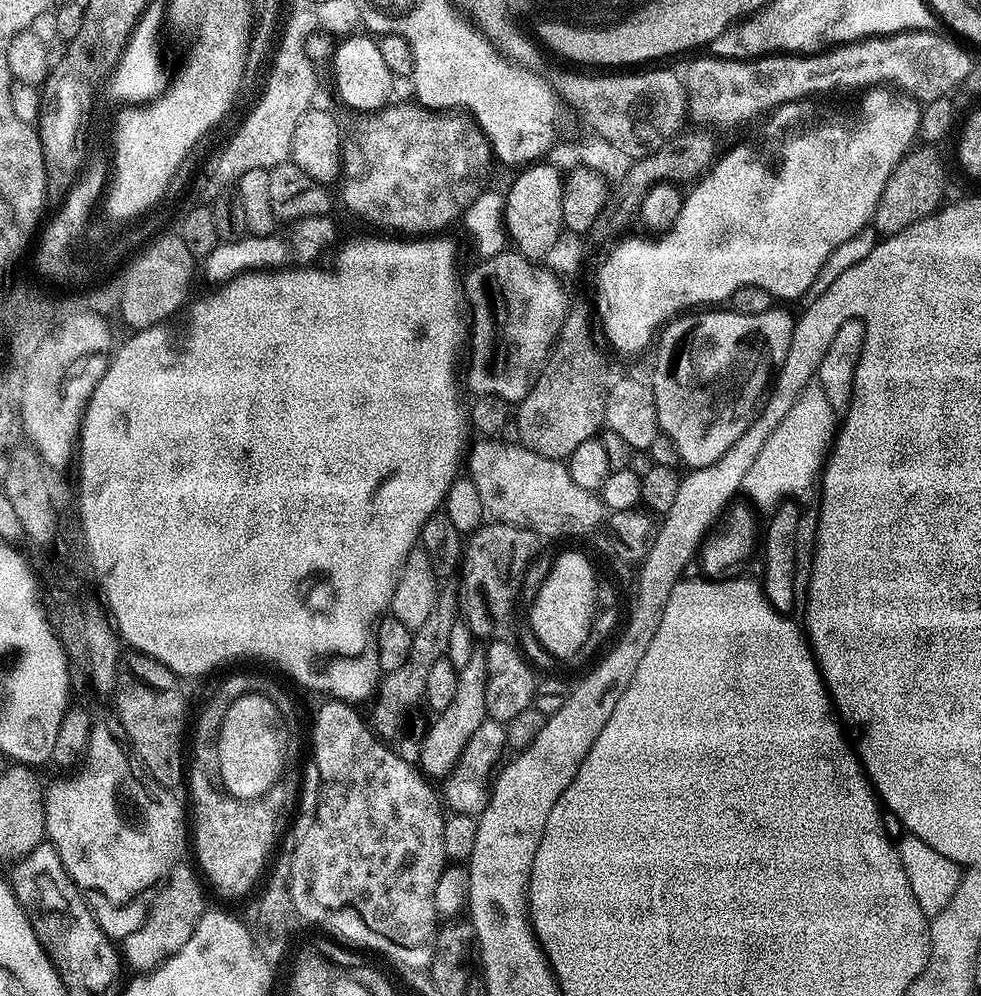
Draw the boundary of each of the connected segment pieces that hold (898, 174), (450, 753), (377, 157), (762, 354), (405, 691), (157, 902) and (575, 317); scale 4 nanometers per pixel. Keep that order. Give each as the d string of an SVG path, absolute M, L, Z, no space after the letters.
M916 146L900 159L876 207L874 227L877 233L885 237L897 236L899 232L906 232L912 224L921 223L941 207L945 199L944 164L936 150L932 146Z
M476 647L474 654L470 654L469 664L458 670L458 690L454 694L454 702L450 702L450 706L446 706L446 710L438 713L435 717L436 721L429 726L428 733L425 734L424 741L420 744L418 768L425 777L441 776L441 778L447 778L451 775L458 758L462 758L462 754L466 750L466 742L470 742L474 730L478 730L478 726L482 726L482 722L488 719L488 711L486 710L486 658L484 653L483 647Z
M389 103L387 106L377 110L380 116L376 115L376 120L368 120L368 124L364 124L364 128L360 128L360 132L356 132L356 136L352 136L352 140L348 140L348 188L342 184L338 188L339 199L344 199L344 204L357 216L360 220L365 220L368 224L373 224L376 228L389 228L392 234L407 234L409 237L416 238L421 234L440 234L443 228L448 228L452 223L459 221L463 217L464 212L471 205L476 196L485 191L488 180L488 171L494 165L494 157L492 155L492 145L489 144L487 136L481 130L480 125L472 119L468 114L453 114L448 110L433 110L425 108L419 103L412 104L396 104Z
M773 306L762 314L742 314L735 310L681 314L665 324L659 333L654 348L656 365L650 375L654 402L658 406L658 422L661 433L678 446L680 459L685 465L688 463L689 469L705 468L718 462L718 458L722 458L722 454L726 454L726 450L730 450L730 446L734 446L734 442L738 442L738 438L742 438L755 422L792 341L793 313L780 307L784 306Z
M441 591L434 610L430 610L430 615L426 617L426 622L422 622L422 626L418 626L412 633L410 655L407 656L406 662L402 662L398 670L387 673L379 681L374 699L371 701L371 704L373 703L372 716L370 715L370 724L377 736L389 738L388 736L396 736L403 730L404 723L407 722L408 715L412 712L412 707L416 703L419 705L424 699L426 677L434 667L434 662L445 659L448 655L450 629L456 623L458 623L457 593Z
M177 862L172 871L168 873L168 879L163 881L162 887L155 893L152 907L148 910L148 917L122 942L122 960L137 973L151 972L157 968L166 958L170 958L186 942L190 942L190 934L198 926L198 922L204 917L206 905L204 905L204 888L197 869L191 863Z
M580 304L569 307L544 367L515 409L514 419L520 427L518 440L525 448L553 458L567 458L578 442L593 439L601 431L610 379L608 364L592 338L588 316L590 320L589 309L587 312Z

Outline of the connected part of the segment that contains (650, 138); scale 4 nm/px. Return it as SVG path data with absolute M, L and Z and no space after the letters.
M574 70L578 72L564 72L561 74L557 80L553 79L551 81L551 86L560 97L561 101L565 105L570 104L593 128L595 135L604 139L606 142L612 143L614 146L618 146L620 150L624 150L631 158L639 158L651 155L652 152L658 151L662 145L667 143L668 140L675 138L676 134L685 127L684 115L687 117L689 115L690 109L688 106L688 89L686 87L685 81L680 80L672 72L640 72L644 70L628 70L623 74L625 76L583 76L583 71Z

